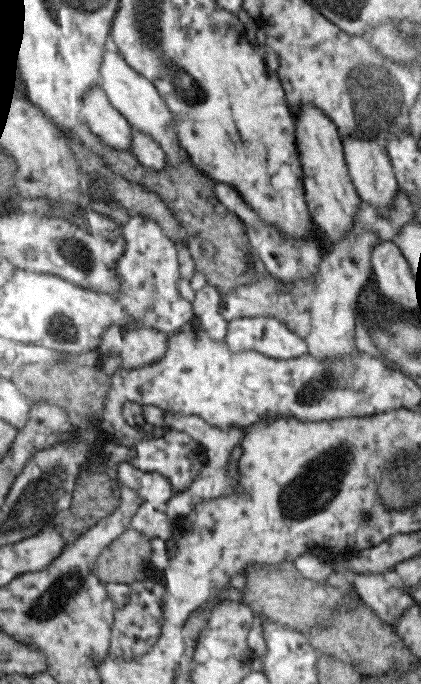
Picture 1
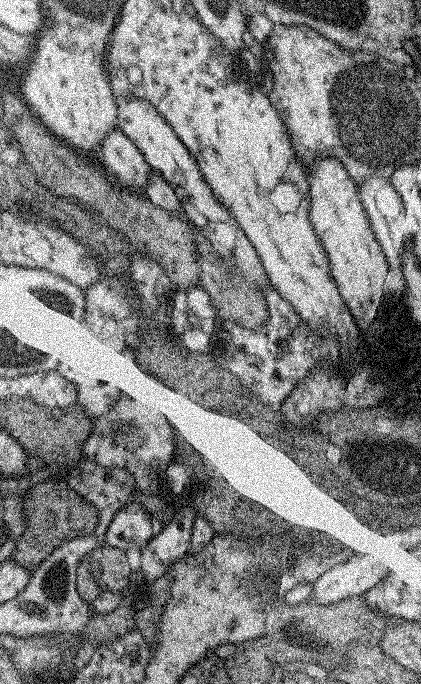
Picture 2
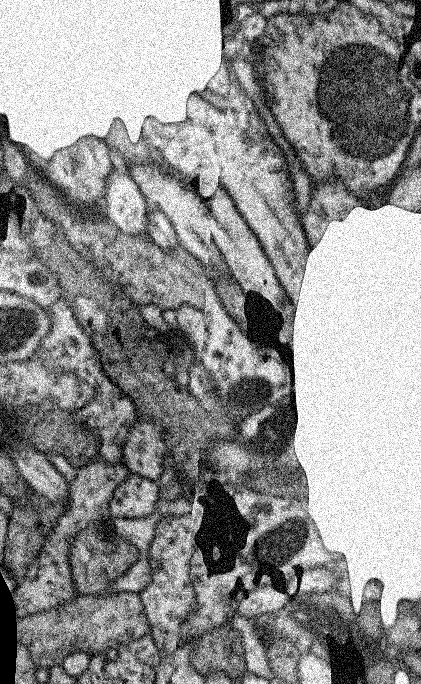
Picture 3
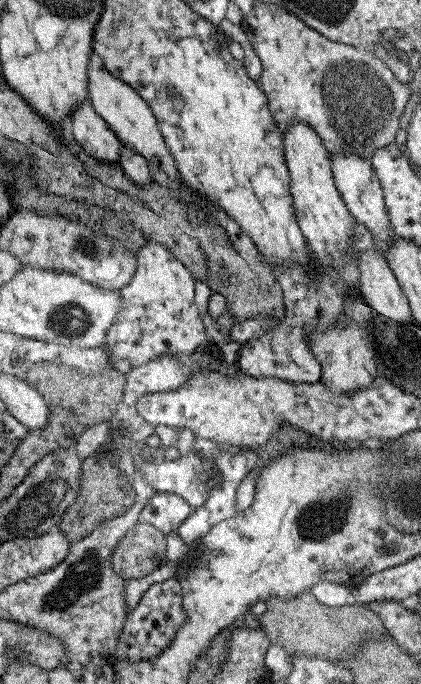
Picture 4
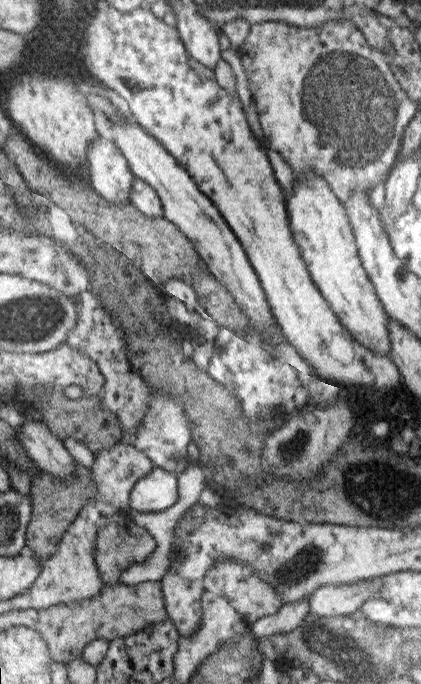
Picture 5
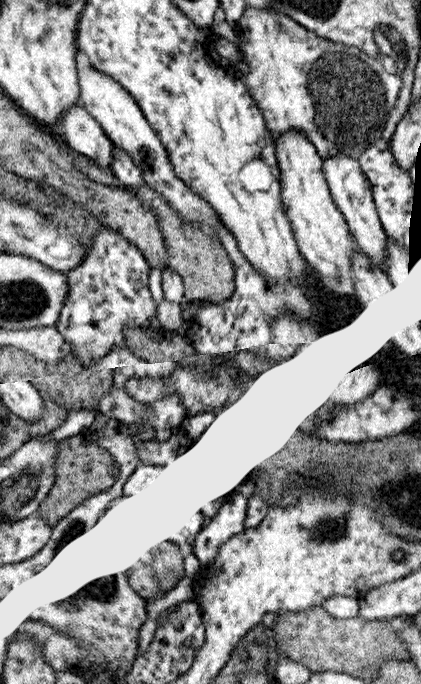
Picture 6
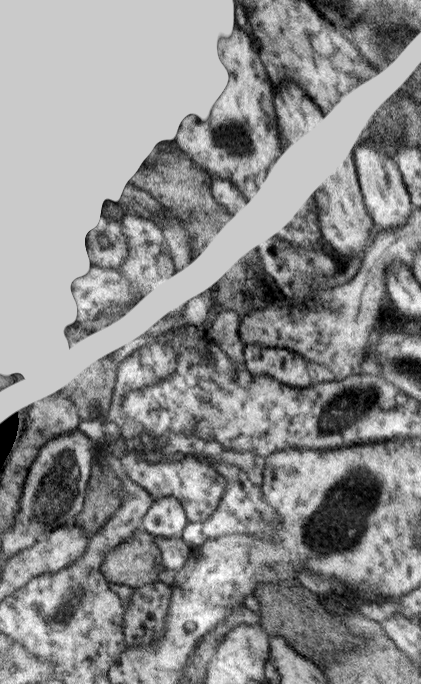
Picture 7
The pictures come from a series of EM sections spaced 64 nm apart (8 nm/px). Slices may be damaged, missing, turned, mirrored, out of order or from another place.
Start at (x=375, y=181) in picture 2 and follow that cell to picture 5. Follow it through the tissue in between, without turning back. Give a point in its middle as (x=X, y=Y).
(x=403, y=296)

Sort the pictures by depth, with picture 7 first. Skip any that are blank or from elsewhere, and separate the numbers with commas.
7, 1, 4, 6, 2, 5, 3

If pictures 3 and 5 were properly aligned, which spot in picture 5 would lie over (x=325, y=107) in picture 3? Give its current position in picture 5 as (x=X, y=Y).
(x=308, y=117)

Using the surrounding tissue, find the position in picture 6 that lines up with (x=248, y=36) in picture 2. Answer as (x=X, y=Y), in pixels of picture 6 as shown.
(x=217, y=23)

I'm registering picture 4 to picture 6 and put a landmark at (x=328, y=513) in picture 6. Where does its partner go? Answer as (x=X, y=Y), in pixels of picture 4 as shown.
(x=317, y=505)

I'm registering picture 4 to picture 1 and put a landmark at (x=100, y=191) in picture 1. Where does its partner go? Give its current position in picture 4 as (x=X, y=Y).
(x=119, y=213)

